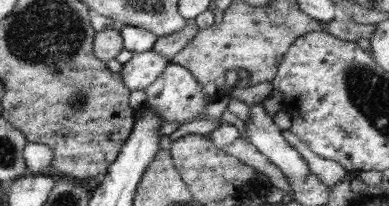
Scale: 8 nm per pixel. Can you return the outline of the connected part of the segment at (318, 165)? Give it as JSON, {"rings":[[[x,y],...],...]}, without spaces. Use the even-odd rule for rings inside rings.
{"rings":[[[289,129],[282,130],[282,134],[286,137],[287,142],[291,143],[291,146],[294,146],[295,150],[298,150],[299,154],[303,156],[311,170],[314,171],[329,188],[333,188],[337,182],[343,182],[343,178],[347,176],[348,170],[343,168],[339,162],[321,158],[319,154],[315,154],[305,142]]]}

